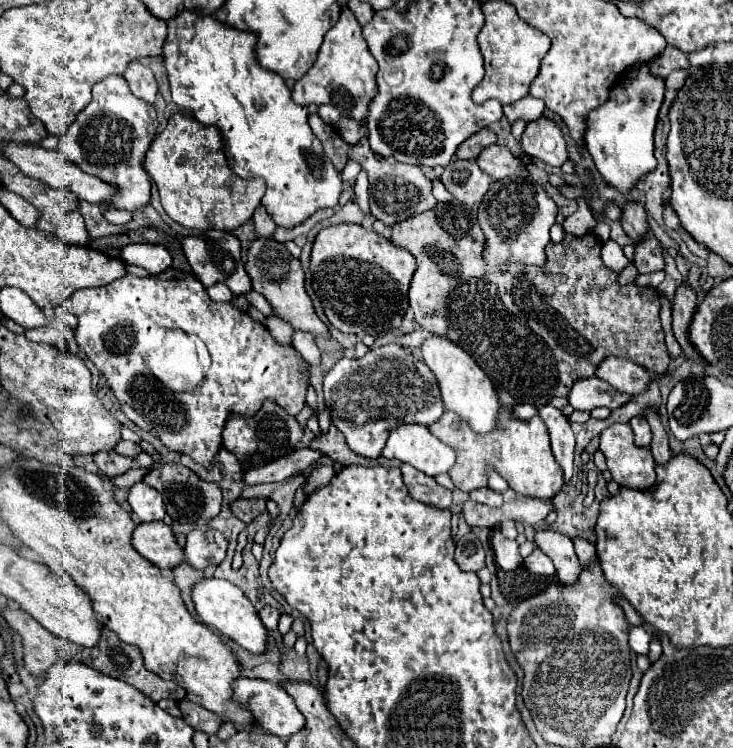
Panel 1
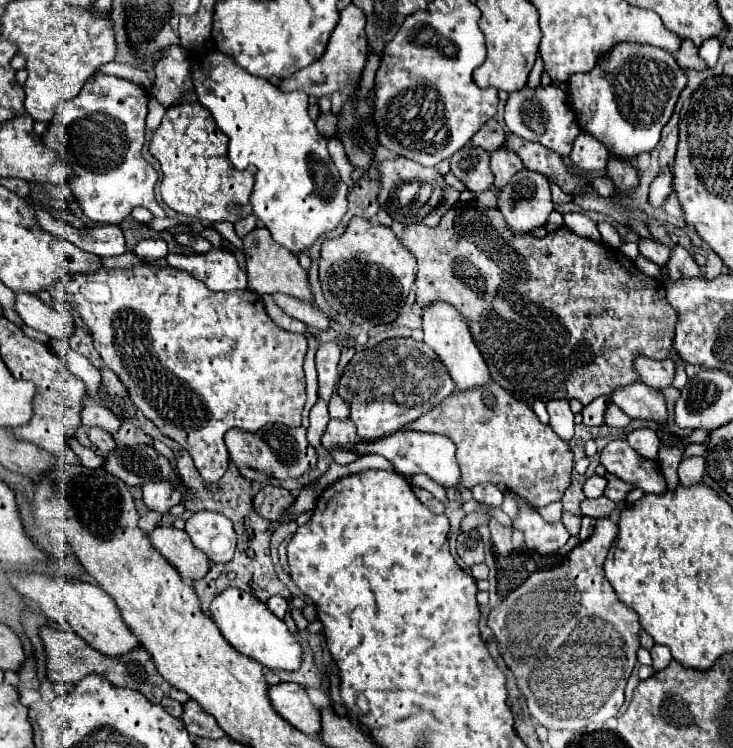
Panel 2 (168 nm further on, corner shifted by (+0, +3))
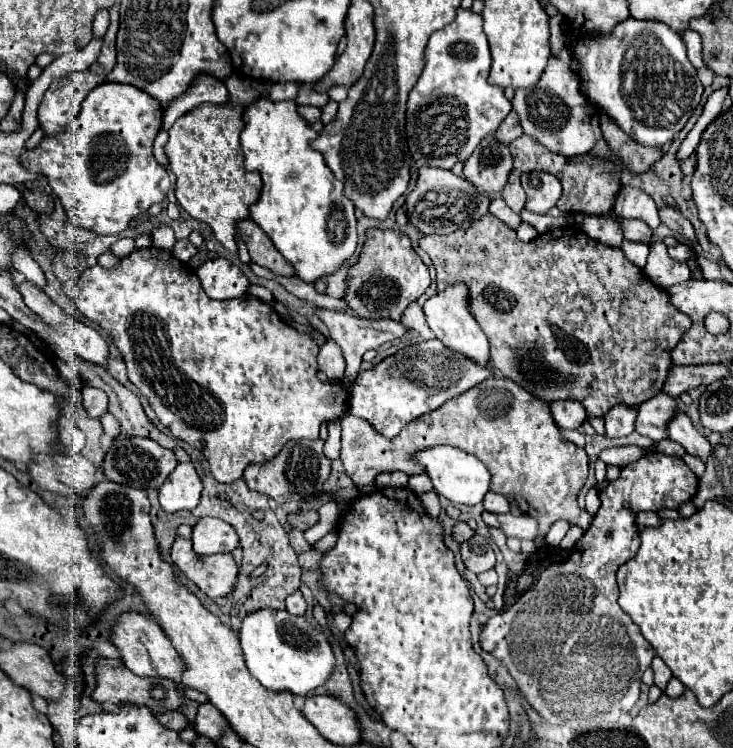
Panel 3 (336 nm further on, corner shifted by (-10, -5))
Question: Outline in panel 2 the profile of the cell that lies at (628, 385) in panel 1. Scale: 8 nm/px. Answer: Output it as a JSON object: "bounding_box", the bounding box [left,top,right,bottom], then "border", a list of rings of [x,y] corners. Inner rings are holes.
{"bounding_box":[634,358,676,388],"border":[[[636,358],[634,368],[640,374],[640,380],[652,388],[666,388],[672,384],[674,380],[674,372],[676,372],[676,362],[672,358],[666,360],[650,360],[650,358]]]}

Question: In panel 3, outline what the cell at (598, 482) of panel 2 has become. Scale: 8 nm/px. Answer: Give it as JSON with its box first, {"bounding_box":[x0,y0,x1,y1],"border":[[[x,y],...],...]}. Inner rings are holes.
{"bounding_box":[586,486,600,514],"border":[[[594,486],[594,488],[590,488],[588,494],[586,494],[586,512],[596,514],[598,508],[600,508],[600,490]]]}

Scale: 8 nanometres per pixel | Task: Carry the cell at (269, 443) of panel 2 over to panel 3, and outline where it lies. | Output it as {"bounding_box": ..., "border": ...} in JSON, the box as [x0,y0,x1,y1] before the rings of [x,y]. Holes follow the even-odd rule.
{"bounding_box":[244,440,330,504],"border":[[[290,440],[272,460],[262,464],[250,464],[244,470],[244,480],[250,490],[262,492],[274,498],[278,504],[296,500],[296,502],[310,502],[322,494],[322,484],[330,474],[330,460],[322,452],[324,442],[318,440]]]}

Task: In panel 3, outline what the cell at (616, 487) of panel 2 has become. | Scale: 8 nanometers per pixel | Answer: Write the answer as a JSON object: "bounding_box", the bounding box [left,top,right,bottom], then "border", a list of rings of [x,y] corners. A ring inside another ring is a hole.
{"bounding_box":[480,452,698,732],"border":[[[650,452],[650,454],[644,454],[640,460],[624,466],[620,478],[614,480],[614,482],[610,482],[610,484],[602,490],[602,496],[600,496],[600,498],[602,498],[602,506],[600,506],[598,514],[594,516],[594,522],[592,522],[590,530],[588,530],[588,532],[584,534],[584,538],[582,538],[582,540],[586,540],[586,546],[584,546],[584,548],[574,548],[574,554],[572,554],[566,562],[554,564],[554,566],[546,568],[546,570],[542,572],[542,576],[540,576],[540,580],[536,582],[536,586],[532,586],[532,588],[530,588],[516,604],[512,604],[508,610],[494,614],[494,616],[486,622],[486,626],[484,626],[482,634],[480,634],[480,644],[482,644],[482,648],[484,648],[486,652],[490,652],[492,656],[496,656],[496,658],[508,668],[508,672],[510,672],[512,678],[516,680],[518,688],[520,688],[522,694],[526,696],[528,704],[530,704],[548,724],[570,726],[570,728],[574,728],[574,730],[578,730],[578,732],[612,730],[612,728],[616,728],[616,722],[620,720],[620,716],[622,716],[622,714],[628,714],[628,712],[632,710],[632,706],[638,702],[640,684],[642,684],[642,674],[644,674],[644,670],[650,666],[650,662],[652,662],[652,658],[654,658],[654,648],[652,648],[652,644],[640,634],[638,624],[634,624],[634,622],[630,620],[630,616],[624,614],[622,608],[620,608],[618,602],[616,602],[618,596],[620,596],[618,586],[616,586],[616,570],[618,570],[620,564],[628,562],[628,560],[638,552],[638,542],[640,542],[640,538],[638,538],[638,528],[636,528],[634,514],[636,514],[638,510],[676,508],[676,506],[680,506],[682,502],[690,500],[690,498],[696,494],[696,490],[698,490],[698,478],[690,472],[690,468],[684,464],[682,458],[674,458],[674,456]],[[624,504],[630,504],[630,510],[624,510]]]}

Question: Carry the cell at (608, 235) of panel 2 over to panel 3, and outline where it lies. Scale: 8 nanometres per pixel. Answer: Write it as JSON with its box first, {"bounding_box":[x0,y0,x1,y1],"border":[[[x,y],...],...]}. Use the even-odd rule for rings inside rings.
{"bounding_box":[622,240,650,268],"border":[[[624,240],[622,242],[622,252],[626,254],[626,258],[630,258],[630,262],[634,262],[638,268],[642,268],[646,264],[648,258],[648,250],[650,246],[644,242],[632,242],[632,240]]]}

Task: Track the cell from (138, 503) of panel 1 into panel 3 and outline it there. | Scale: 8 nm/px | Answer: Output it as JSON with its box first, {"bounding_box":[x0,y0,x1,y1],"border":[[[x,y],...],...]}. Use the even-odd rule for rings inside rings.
{"bounding_box":[158,462,202,512],"border":[[[192,462],[178,464],[176,470],[166,478],[158,490],[158,500],[164,512],[194,510],[200,502],[202,482],[192,466]]]}

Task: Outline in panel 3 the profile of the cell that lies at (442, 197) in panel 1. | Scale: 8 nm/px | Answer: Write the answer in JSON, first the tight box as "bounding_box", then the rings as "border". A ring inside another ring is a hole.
{"bounding_box":[488,196,522,228],"border":[[[494,196],[494,198],[492,198],[488,212],[490,212],[490,214],[494,214],[496,218],[500,218],[502,222],[510,224],[512,228],[518,228],[518,224],[522,222],[522,220],[520,220],[520,216],[518,216],[516,212],[512,212],[512,210],[506,206],[506,202],[504,202],[500,196]]]}

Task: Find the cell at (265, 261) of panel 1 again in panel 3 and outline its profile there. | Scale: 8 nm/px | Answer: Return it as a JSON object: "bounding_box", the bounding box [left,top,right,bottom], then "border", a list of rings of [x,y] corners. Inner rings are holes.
{"bounding_box":[238,220,294,278],"border":[[[250,220],[240,222],[238,236],[242,236],[246,240],[252,262],[268,268],[276,276],[288,276],[288,278],[294,276],[294,268],[286,262],[286,258],[282,258],[282,254],[270,242],[268,234],[262,228],[258,228],[254,222],[250,222]]]}

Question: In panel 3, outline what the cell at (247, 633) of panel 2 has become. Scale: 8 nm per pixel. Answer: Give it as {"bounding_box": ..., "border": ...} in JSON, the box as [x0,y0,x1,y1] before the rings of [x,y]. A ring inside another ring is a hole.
{"bounding_box":[238,608,334,696],"border":[[[260,608],[246,614],[238,638],[250,674],[268,690],[288,690],[306,696],[326,682],[334,666],[334,654],[326,632],[322,632],[320,626],[308,624],[306,618],[292,616],[286,610]]]}

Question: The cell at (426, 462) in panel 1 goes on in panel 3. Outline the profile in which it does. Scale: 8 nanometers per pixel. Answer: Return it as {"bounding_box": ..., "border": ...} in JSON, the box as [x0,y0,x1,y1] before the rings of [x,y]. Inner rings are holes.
{"bounding_box":[412,446,490,506],"border":[[[432,446],[426,450],[418,450],[412,454],[414,462],[424,468],[424,474],[430,478],[436,494],[448,498],[454,504],[468,504],[474,506],[484,500],[484,494],[490,490],[490,472],[486,466],[470,456],[468,452],[462,452],[454,446]]]}

